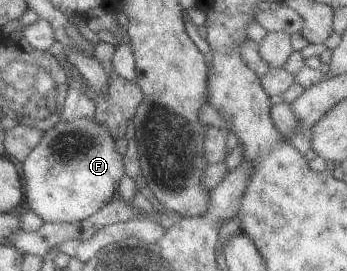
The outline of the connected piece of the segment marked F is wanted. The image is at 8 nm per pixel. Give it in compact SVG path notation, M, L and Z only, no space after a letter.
M75 118L69 121L59 120L54 127L50 127L44 131L41 141L27 154L27 157L21 162L21 177L23 177L23 199L31 210L42 222L76 222L81 221L84 217L91 215L100 207L103 207L116 193L116 185L118 179L124 174L123 157L115 151L115 138L112 137L110 131L105 129L104 125L97 124L93 119Z

